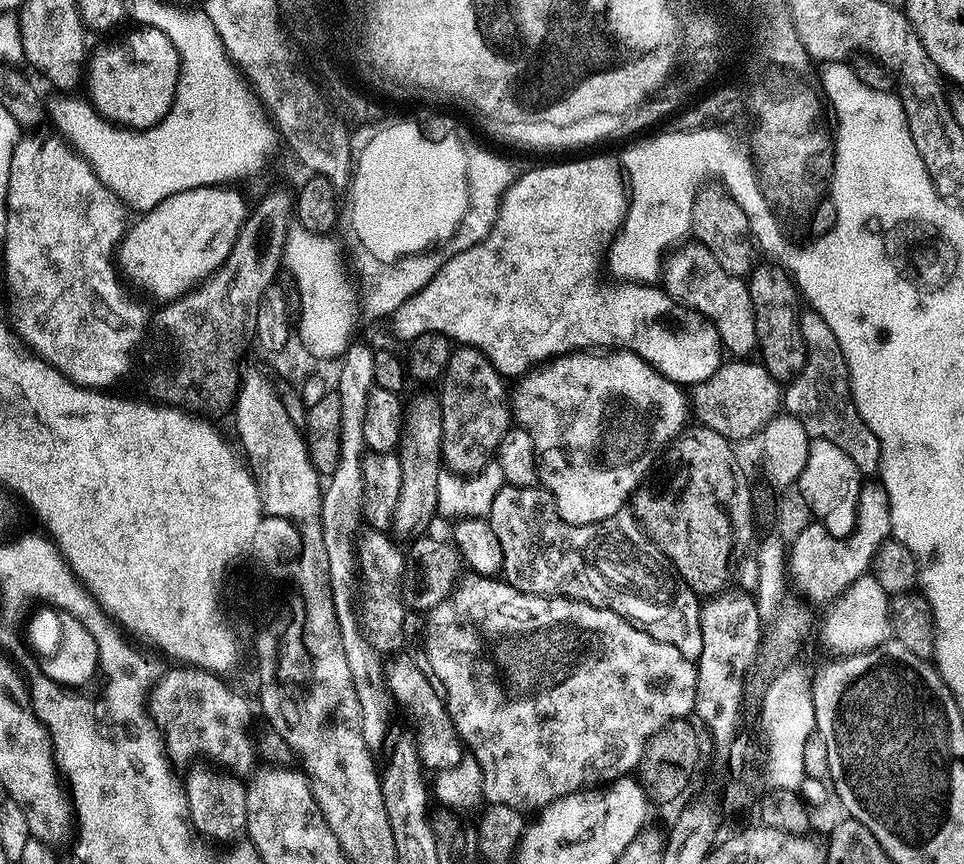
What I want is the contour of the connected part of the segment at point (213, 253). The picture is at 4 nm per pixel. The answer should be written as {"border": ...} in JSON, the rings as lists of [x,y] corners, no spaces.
{"border":[[[225,186],[222,188],[191,188],[185,192],[179,192],[178,194],[171,196],[158,205],[157,208],[151,208],[149,212],[143,213],[140,218],[140,222],[129,231],[129,234],[125,237],[123,244],[120,248],[120,254],[124,256],[124,264],[132,272],[133,276],[141,280],[146,287],[150,288],[152,291],[157,292],[158,295],[164,296],[163,298],[177,298],[182,296],[189,289],[193,289],[201,281],[207,279],[217,267],[223,262],[223,260],[230,255],[231,247],[234,246],[235,240],[239,238],[240,228],[243,226],[244,221],[248,218],[248,213],[250,211],[250,204],[244,201],[244,196],[240,192],[235,192],[235,187]]]}

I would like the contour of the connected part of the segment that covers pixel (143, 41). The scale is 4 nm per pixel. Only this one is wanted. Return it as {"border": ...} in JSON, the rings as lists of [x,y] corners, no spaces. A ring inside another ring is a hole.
{"border":[[[144,26],[139,30],[141,32],[132,32],[129,36],[122,37],[117,44],[108,44],[97,52],[95,49],[86,64],[86,84],[88,80],[92,107],[105,120],[133,130],[154,128],[168,115],[176,100],[176,87],[180,81],[180,56],[170,38],[166,38],[166,34],[156,28]]]}

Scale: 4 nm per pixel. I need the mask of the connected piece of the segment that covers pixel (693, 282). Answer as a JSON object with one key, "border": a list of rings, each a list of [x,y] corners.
{"border":[[[704,248],[702,254],[696,260],[690,260],[690,264],[682,270],[682,282],[670,280],[670,286],[662,286],[664,291],[672,297],[677,305],[685,309],[698,312],[705,320],[712,321],[716,333],[720,336],[720,342],[725,353],[732,358],[748,358],[753,351],[757,351],[756,327],[754,326],[754,310],[752,299],[748,293],[747,283],[739,276],[732,276],[726,270],[722,270],[715,262],[713,254]]]}

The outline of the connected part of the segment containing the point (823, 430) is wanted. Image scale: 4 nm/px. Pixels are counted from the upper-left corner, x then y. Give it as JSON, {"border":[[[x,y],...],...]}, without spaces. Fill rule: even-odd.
{"border":[[[812,356],[807,358],[803,370],[782,392],[782,406],[785,413],[788,412],[798,418],[802,418],[802,430],[809,439],[824,439],[833,441],[840,449],[854,462],[856,468],[862,476],[868,474],[875,475],[880,469],[880,457],[878,438],[874,432],[865,426],[861,420],[859,412],[853,406],[851,399],[848,397],[849,386],[847,381],[831,381],[830,370],[826,362],[822,360],[824,356]],[[826,384],[831,384],[832,396]]]}

